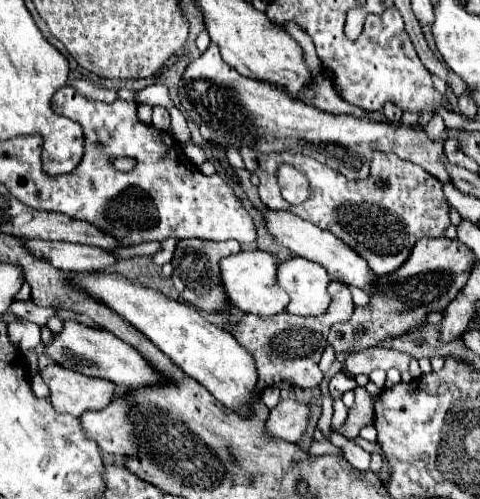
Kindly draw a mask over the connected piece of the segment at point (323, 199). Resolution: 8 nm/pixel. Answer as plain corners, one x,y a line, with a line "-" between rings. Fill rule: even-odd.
240,147
240,155
250,173
260,177
260,195
266,203
278,199
278,183
274,171
280,163
294,165
308,179
312,197
298,205
298,213
306,215
320,229
336,233
348,247
352,247
360,257
366,259
368,267
376,275
390,273
398,269
410,255
416,241
422,237
440,237
450,225
448,201
442,193
442,183
428,175
422,167
398,159
394,153
376,151
372,157
372,171
366,181
348,181
338,171
318,163
312,157
294,153
260,153
252,147
-
376,179
386,181
386,189
376,189

